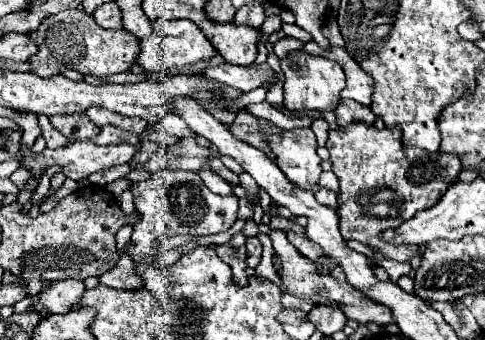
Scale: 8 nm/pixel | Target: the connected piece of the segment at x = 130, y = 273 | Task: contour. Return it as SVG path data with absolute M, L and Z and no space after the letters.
M122 248L118 250L118 256L120 258L118 258L116 266L112 266L108 272L104 272L100 276L100 282L106 286L112 286L112 288L136 288L136 286L144 284L142 278L134 270L132 258Z

